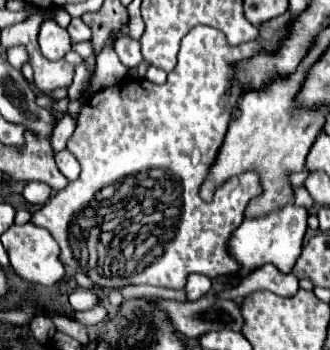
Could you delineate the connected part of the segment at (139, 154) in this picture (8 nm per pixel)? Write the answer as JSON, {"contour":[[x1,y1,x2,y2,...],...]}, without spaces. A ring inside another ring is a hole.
{"contour":[[289,24,279,28,273,36,269,38,257,38,257,40,251,40,251,42,245,42,245,44,239,44,239,46,231,46,227,44,225,36,219,32,219,30,213,30,213,28,207,28,207,26,197,26,193,28,181,42,181,50,179,50,179,62,175,66,173,72,169,72,165,84,157,86,149,80,141,80,139,78,125,78,123,82,115,84,115,86,109,86,109,88,103,88,99,92,93,94,93,98,83,106,81,114,79,114,79,124,67,144,67,150,79,160,79,164,83,166,81,168,81,176,75,180,75,182,69,182,69,186,61,192,57,192,53,198,49,198,49,202,37,210,33,214,33,224,45,228,51,232,51,236,57,240,59,248,61,248,61,262,65,266,71,266,71,270,77,270,77,272,83,272,87,274,93,282,97,282,97,286,113,286,113,288,119,288,119,286,129,286,129,284,151,284,151,286,161,286,161,288,171,288,171,290,181,290,187,282,187,276,197,272,197,274,203,274,207,278,219,278,219,276,231,276,235,274,237,270,241,270,241,264,229,254,229,238,233,234,233,230,243,222,243,214,245,214,245,208,249,204,249,200,257,198,261,192,263,192,263,186,261,186,261,178,255,170,249,170,245,174,239,174,235,178,229,178,229,182,225,180,221,186,215,188,215,196,211,202,205,202,201,196,199,196,199,190,201,190,201,182,207,180,209,176,209,170,211,166,215,164,217,160,217,154,219,154,219,148,225,140,225,134,227,134,227,126,233,118,233,110,235,106,239,104,239,100,243,98,243,94,249,90,247,84,241,84,237,78,235,78,235,66,241,62,241,60,249,60,253,56,257,56,259,52,265,52,265,54,275,54,281,46,281,42,287,38,289,34]]}

